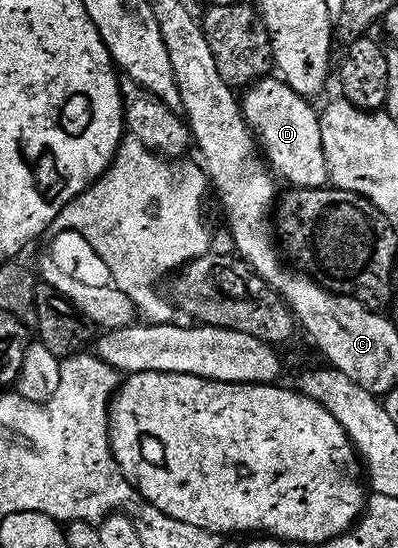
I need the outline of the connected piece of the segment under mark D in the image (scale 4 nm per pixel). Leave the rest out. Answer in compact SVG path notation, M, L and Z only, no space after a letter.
M271 75L264 77L261 81L256 81L254 85L246 90L245 96L241 101L243 118L247 120L247 124L252 134L257 138L262 152L263 149L267 152L268 158L266 157L266 160L269 162L270 168L274 170L280 178L283 176L284 179L288 181L288 186L296 189L324 188L324 186L328 184L329 178L327 176L325 151L321 143L320 110L318 108L315 110L314 107L311 106L314 104L312 104L308 98L296 97L295 92L293 92L282 79L276 79Z

